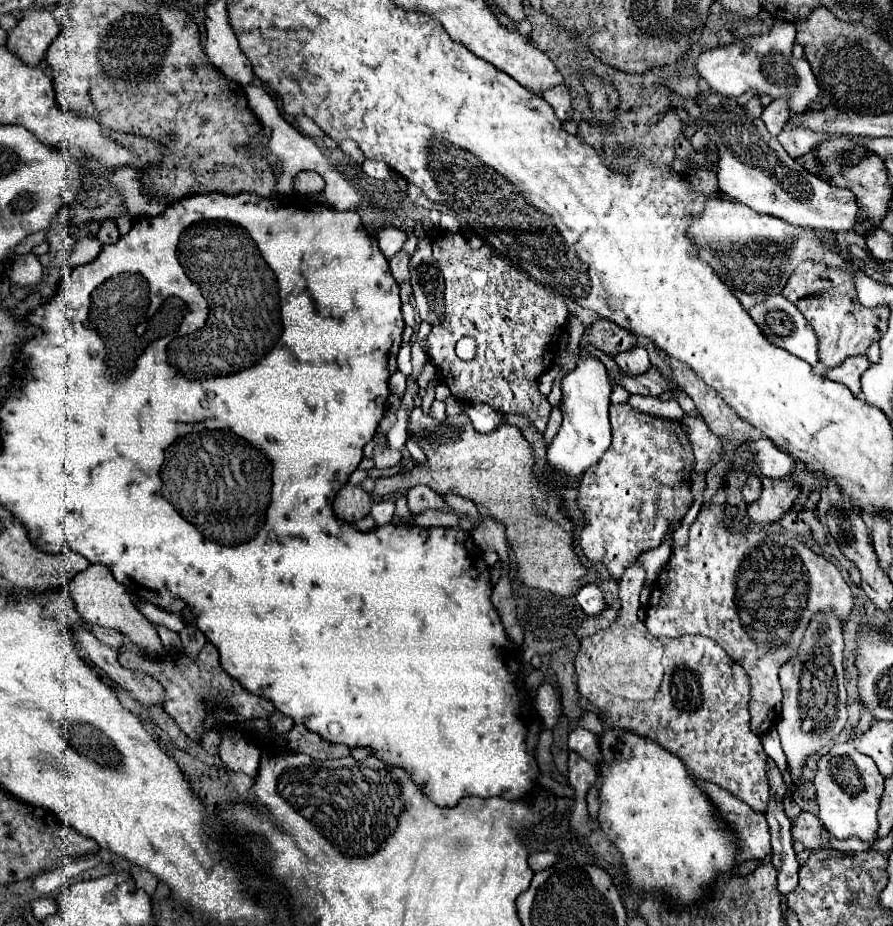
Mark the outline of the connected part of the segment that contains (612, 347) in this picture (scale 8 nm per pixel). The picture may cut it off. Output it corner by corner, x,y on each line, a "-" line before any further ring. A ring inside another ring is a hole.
605,318
593,322
591,326
585,326
583,338
587,340
587,344
605,352
607,356
615,356
619,352
631,350
637,344
637,338
629,330
617,326
615,322
609,322

